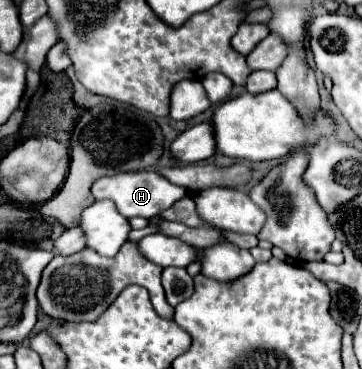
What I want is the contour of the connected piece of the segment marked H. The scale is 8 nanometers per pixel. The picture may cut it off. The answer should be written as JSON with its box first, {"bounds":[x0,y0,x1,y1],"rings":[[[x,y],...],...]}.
{"bounds":[92,171,190,219],"rings":[[[134,171],[134,173],[112,175],[112,177],[100,177],[92,185],[92,195],[96,201],[112,199],[116,209],[120,211],[120,215],[126,215],[126,219],[130,219],[130,217],[150,219],[150,217],[156,217],[160,211],[168,209],[178,199],[190,197],[190,191],[186,187],[176,187],[174,183],[168,183],[168,179],[164,179],[162,175],[158,175],[154,171]]]}

